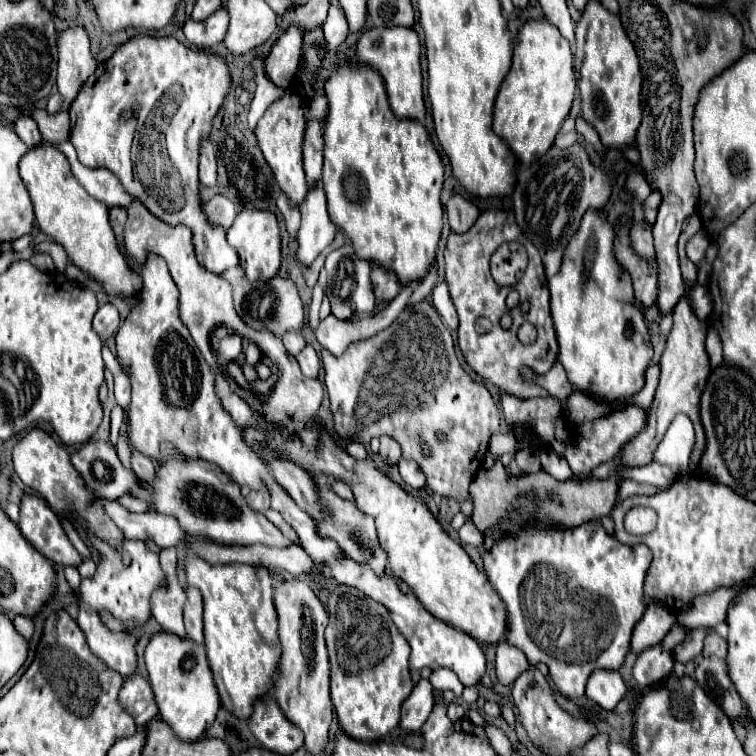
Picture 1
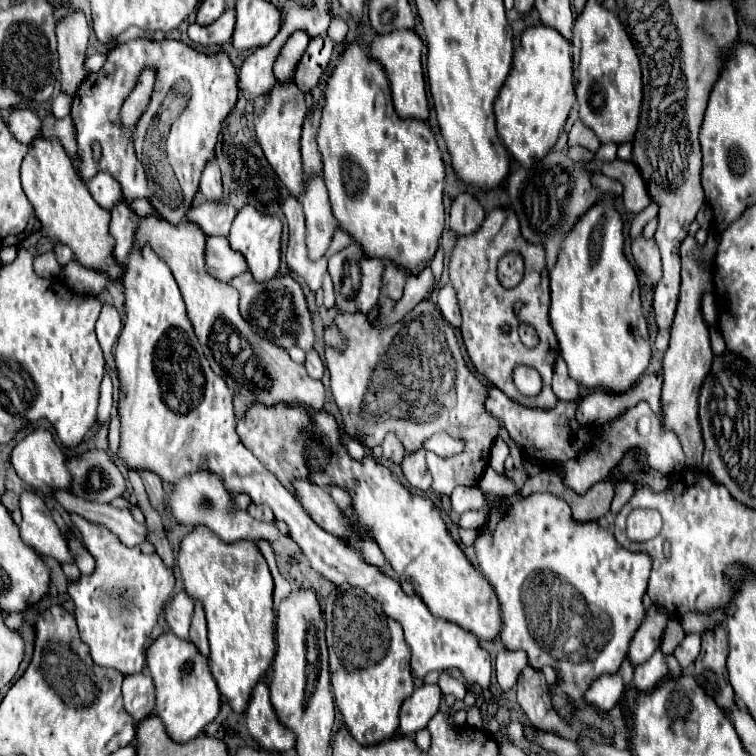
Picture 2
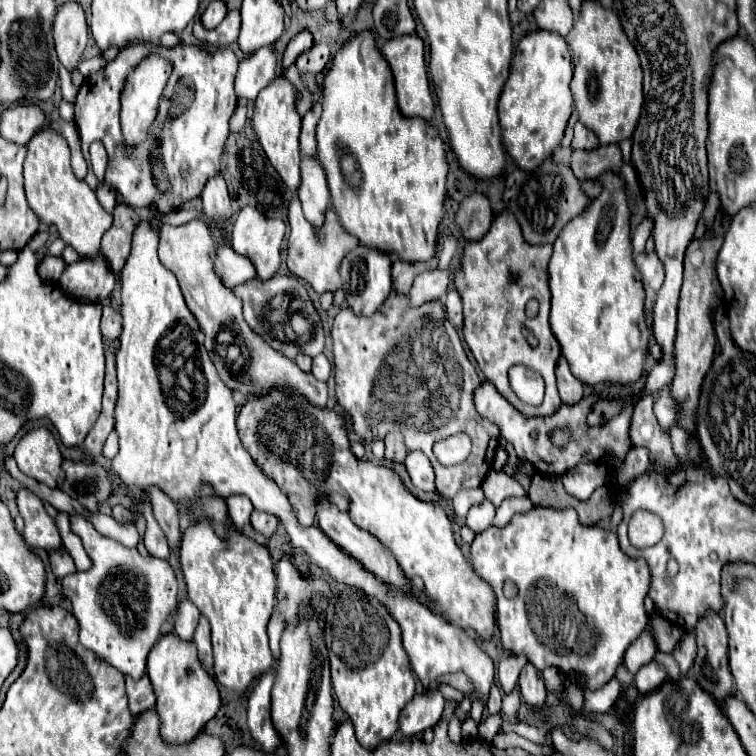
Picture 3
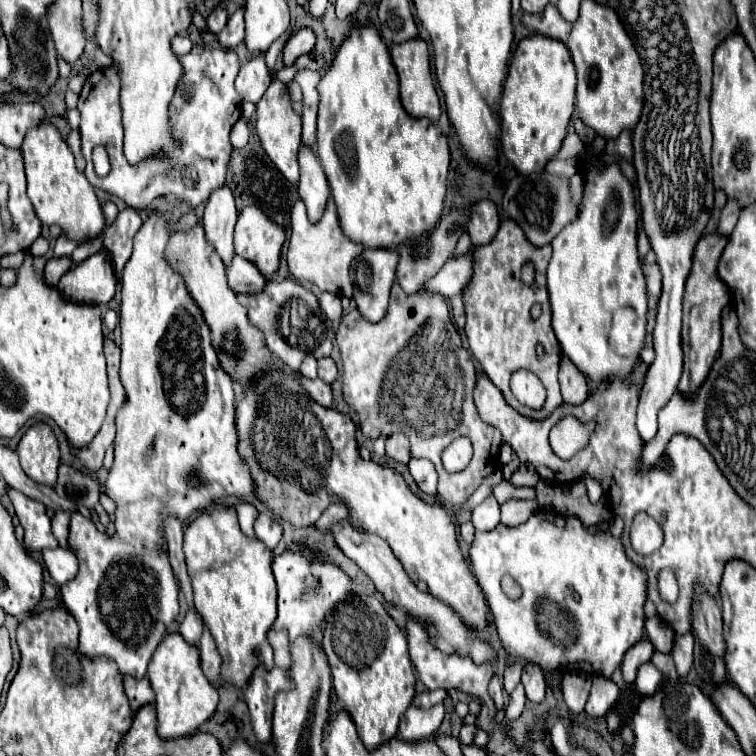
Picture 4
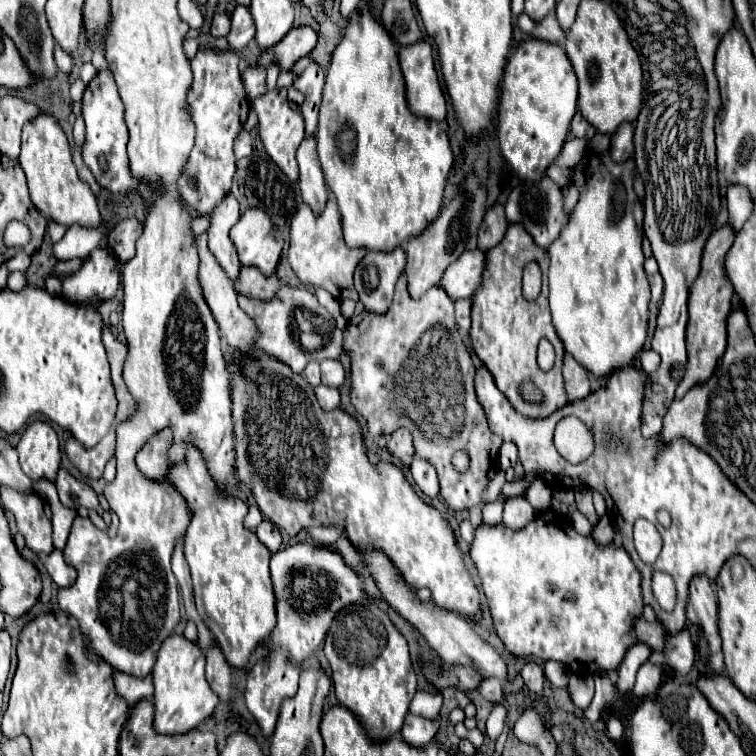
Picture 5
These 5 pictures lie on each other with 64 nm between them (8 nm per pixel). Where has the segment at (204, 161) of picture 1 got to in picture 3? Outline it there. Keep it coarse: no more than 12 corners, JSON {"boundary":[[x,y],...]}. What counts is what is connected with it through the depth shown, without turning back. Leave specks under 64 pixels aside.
{"boundary":[[208,178],[204,214],[224,222],[234,214],[224,178]]}

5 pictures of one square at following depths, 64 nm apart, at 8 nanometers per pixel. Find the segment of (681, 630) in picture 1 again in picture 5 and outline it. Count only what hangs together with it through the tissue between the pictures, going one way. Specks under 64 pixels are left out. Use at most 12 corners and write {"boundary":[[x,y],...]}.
{"boundary":[[640,618],[638,640],[664,650],[668,632],[658,622]]}

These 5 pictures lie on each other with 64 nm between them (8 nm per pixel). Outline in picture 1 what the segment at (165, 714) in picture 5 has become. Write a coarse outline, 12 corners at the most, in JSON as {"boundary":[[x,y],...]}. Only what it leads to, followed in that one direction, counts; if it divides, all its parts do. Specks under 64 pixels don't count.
{"boundary":[[162,630],[144,662],[182,740],[214,724],[220,698],[204,646]]}

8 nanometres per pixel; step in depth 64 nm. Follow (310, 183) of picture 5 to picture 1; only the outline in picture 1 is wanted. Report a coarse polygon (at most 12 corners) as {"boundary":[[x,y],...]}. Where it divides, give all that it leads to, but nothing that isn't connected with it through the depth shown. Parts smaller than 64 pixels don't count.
{"boundary":[[308,190],[300,204],[296,258],[310,266],[332,244],[326,196]]}

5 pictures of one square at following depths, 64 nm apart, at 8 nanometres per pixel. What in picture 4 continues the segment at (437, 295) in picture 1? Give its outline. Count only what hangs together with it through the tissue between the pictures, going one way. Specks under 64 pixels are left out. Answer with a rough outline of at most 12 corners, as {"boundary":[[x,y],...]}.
{"boundary":[[450,296],[452,318],[464,328],[464,304],[460,296]]}

